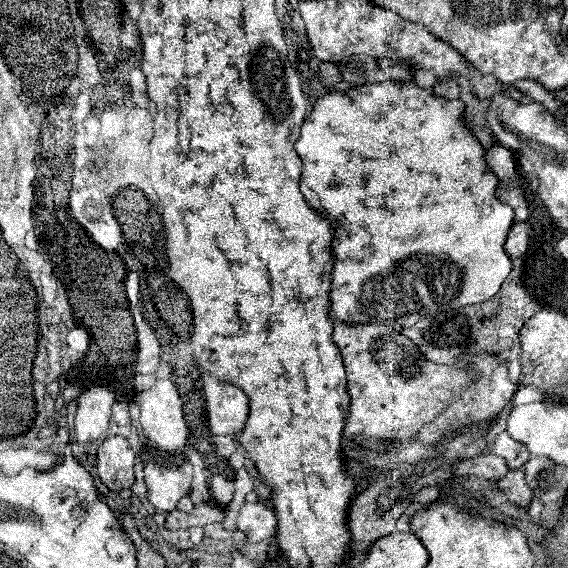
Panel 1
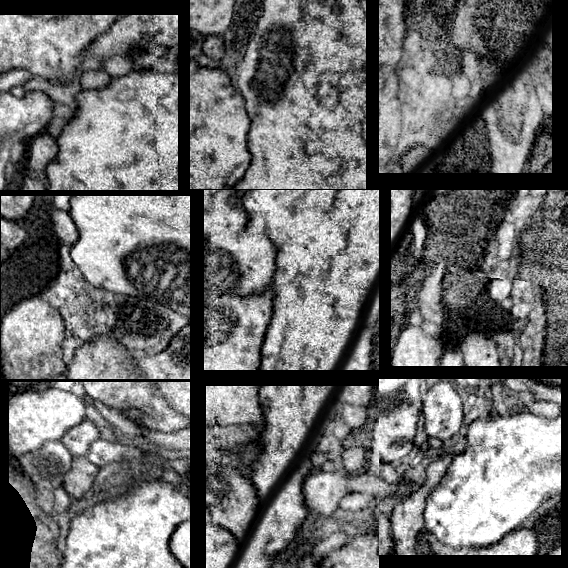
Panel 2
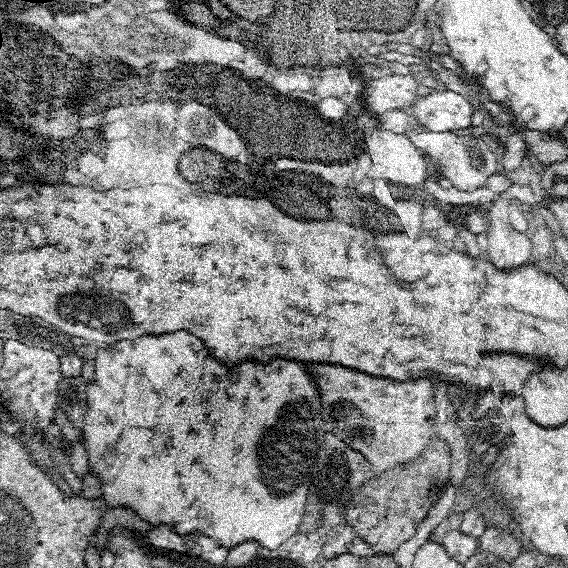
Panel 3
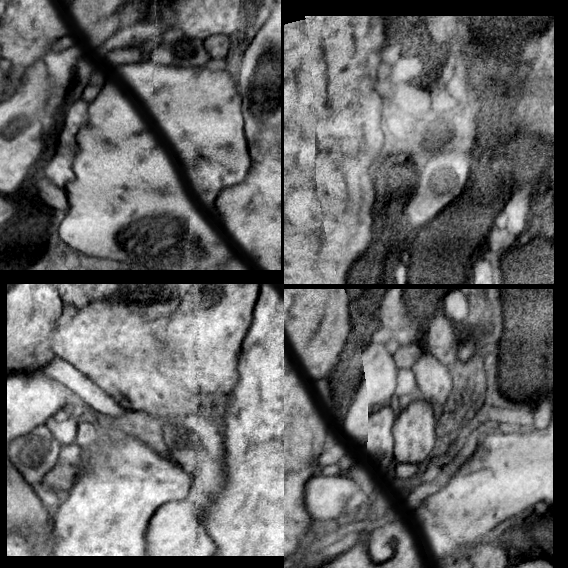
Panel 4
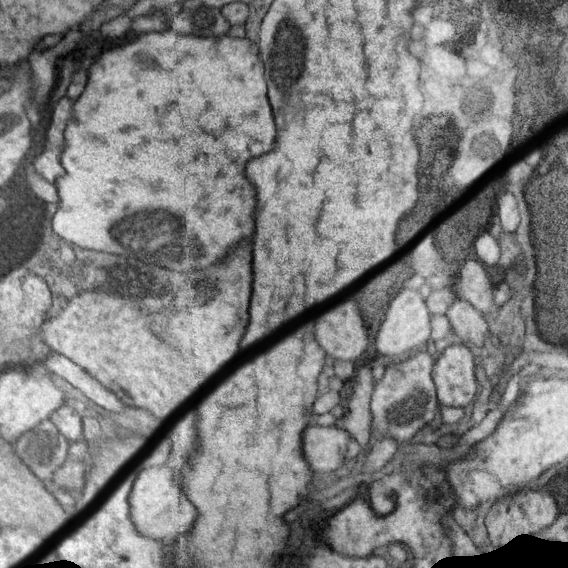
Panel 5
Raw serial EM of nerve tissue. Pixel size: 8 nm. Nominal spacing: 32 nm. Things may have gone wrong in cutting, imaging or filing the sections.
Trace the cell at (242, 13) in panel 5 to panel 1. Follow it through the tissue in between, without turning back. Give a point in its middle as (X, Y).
(329, 75)

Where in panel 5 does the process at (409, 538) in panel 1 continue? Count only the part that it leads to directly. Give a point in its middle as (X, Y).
(159, 511)

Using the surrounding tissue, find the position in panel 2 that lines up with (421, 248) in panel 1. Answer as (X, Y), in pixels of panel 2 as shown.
(165, 238)

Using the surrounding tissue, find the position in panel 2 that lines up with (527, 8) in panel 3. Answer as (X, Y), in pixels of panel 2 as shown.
(550, 499)

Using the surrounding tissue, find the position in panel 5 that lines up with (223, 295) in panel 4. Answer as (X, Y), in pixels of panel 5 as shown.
(216, 293)

